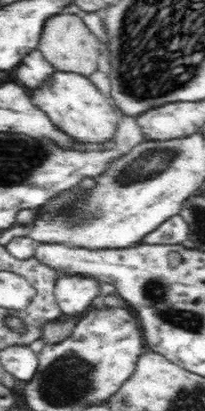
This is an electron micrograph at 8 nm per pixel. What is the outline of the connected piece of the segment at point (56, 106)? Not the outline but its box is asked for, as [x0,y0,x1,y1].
[32,70,117,143]

